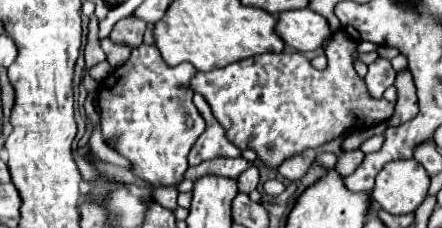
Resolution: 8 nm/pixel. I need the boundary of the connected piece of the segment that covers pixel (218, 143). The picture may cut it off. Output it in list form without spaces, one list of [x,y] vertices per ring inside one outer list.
[[[201,94],[193,96],[193,104],[197,106],[199,114],[205,120],[205,130],[195,142],[195,146],[189,152],[189,166],[197,166],[205,160],[213,160],[217,156],[241,156],[241,150],[235,148],[227,138],[221,128],[221,124],[215,120],[211,114],[211,108],[205,104],[205,98]]]

